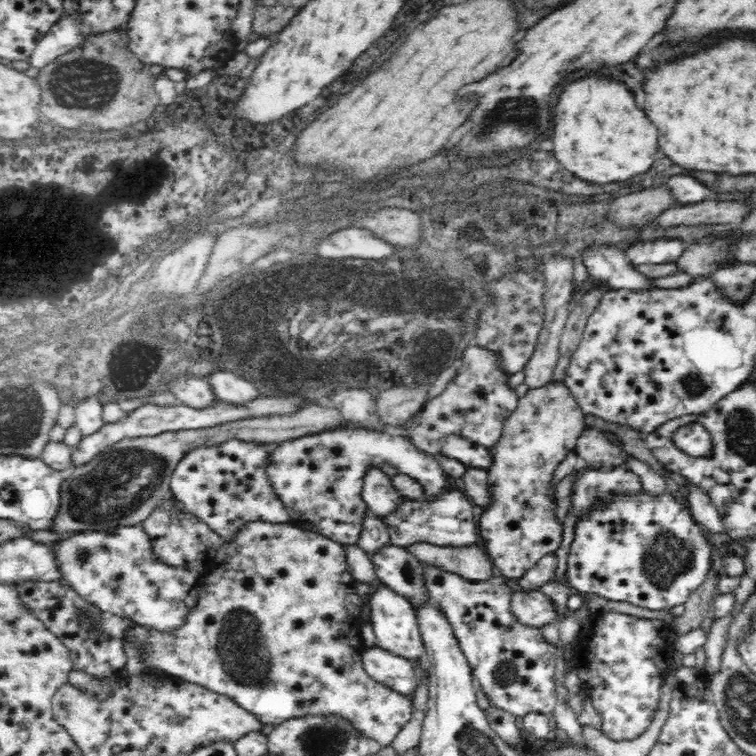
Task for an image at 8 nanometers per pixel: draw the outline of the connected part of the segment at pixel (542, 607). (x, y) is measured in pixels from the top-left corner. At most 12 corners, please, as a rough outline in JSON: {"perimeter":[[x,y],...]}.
{"perimeter":[[541,588],[513,592],[511,605],[522,623],[557,623],[559,606]]}

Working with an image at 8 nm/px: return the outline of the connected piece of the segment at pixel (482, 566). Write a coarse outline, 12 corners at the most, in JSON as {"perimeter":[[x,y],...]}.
{"perimeter":[[481,541],[410,546],[430,566],[476,581],[496,567]]}

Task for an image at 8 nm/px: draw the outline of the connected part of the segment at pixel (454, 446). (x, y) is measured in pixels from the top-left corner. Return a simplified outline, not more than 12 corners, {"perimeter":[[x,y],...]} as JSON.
{"perimeter":[[448,437],[443,454],[470,469],[490,472],[495,453],[490,447]]}

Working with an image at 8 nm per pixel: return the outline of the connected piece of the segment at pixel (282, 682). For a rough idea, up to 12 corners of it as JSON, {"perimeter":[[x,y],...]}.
{"perimeter":[[252,522],[149,660],[276,726],[387,747],[346,546]]}

